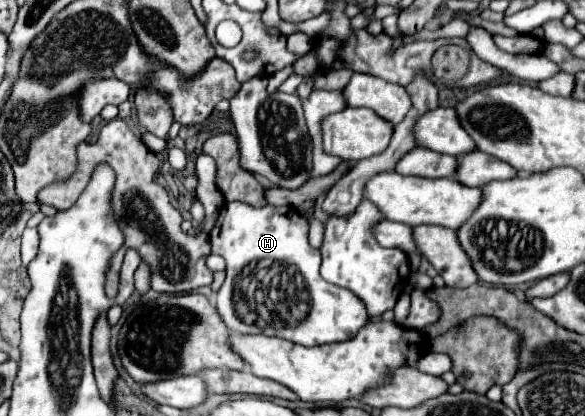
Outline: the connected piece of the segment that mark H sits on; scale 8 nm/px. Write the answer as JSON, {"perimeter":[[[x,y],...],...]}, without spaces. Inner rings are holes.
{"perimeter":[[[227,202],[221,208],[219,220],[209,234],[211,254],[219,254],[227,262],[227,278],[217,292],[217,310],[231,332],[277,336],[303,346],[319,346],[331,342],[345,342],[353,338],[367,322],[369,314],[365,302],[339,288],[319,274],[321,254],[307,242],[307,220],[297,214],[293,206],[265,206],[253,208],[245,202]]]}

